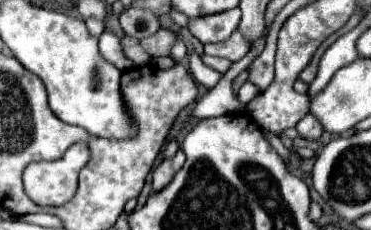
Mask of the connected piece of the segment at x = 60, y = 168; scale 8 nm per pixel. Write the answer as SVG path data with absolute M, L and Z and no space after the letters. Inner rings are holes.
M74 143L64 157L56 161L32 163L24 171L24 189L38 205L60 205L76 193L80 169L88 163L90 149L86 143Z

